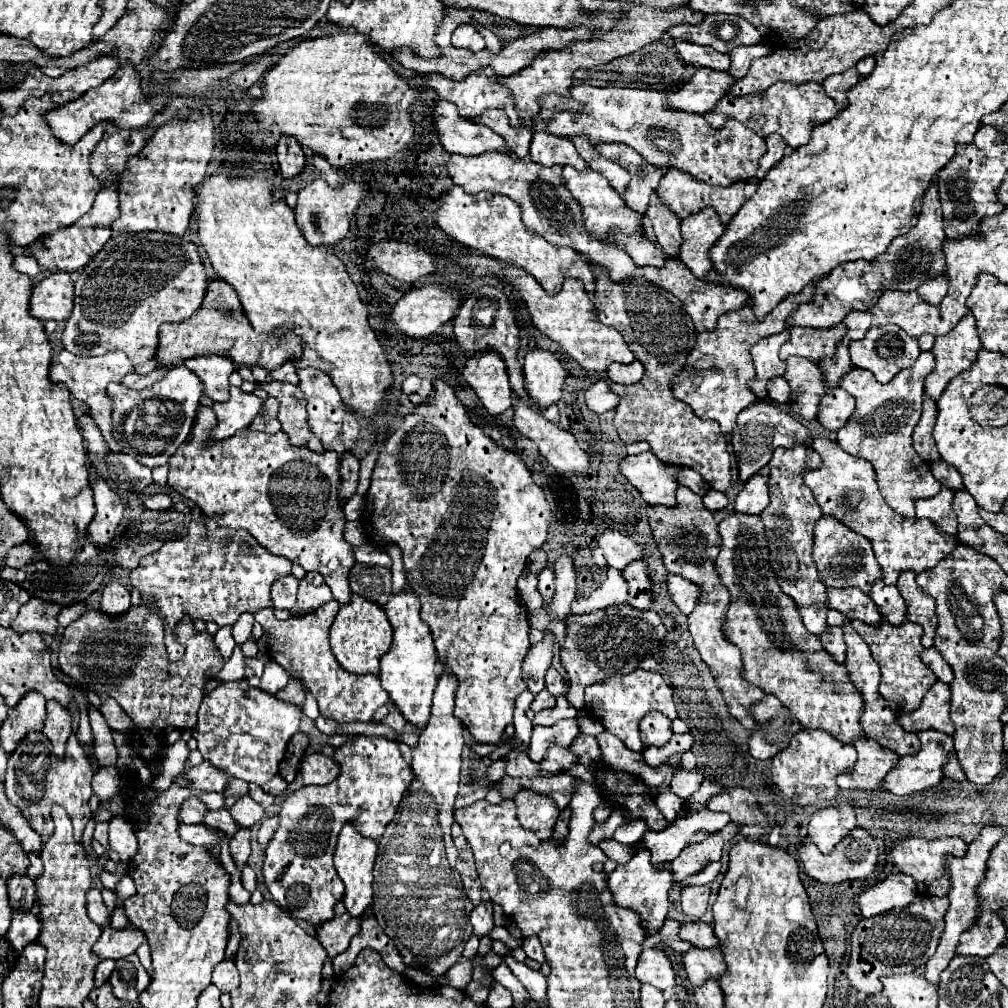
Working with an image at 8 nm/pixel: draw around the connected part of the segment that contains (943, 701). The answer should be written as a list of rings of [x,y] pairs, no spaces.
[[[936,682],[930,692],[926,692],[920,708],[910,712],[908,716],[898,716],[898,724],[906,732],[938,730],[952,736],[954,724],[950,720],[950,686]]]

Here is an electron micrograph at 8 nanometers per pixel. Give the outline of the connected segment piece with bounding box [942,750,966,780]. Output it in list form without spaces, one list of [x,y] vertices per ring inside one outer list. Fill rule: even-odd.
[[[954,750],[950,752],[950,758],[948,758],[948,764],[946,764],[944,768],[942,768],[942,774],[944,774],[946,778],[952,778],[952,780],[964,780],[964,778],[966,778],[964,770],[960,768],[960,762],[958,762],[958,758],[956,758]]]

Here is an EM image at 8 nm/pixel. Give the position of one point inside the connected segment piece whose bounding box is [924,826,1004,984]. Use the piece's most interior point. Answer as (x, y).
(964, 872)

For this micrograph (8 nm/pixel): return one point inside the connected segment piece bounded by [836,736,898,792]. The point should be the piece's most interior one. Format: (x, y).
(873, 762)

